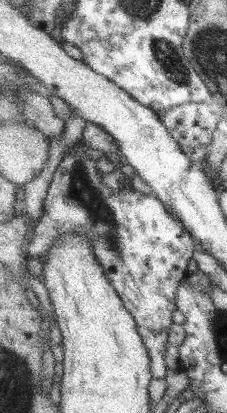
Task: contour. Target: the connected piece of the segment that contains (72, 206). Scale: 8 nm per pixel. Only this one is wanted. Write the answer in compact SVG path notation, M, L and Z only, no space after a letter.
M82 142L70 148L56 170L45 201L44 214L35 223L33 238L26 247L27 255L32 259L38 259L44 265L49 251L57 245L61 235L77 233L80 237L87 237L96 259L102 264L105 274L121 296L126 309L135 317L138 331L141 332L142 339L149 349L150 359L153 359L153 377L164 379L168 373L168 365L164 361L164 347L169 342L169 331L174 325L172 315L178 310L178 290L187 276L188 263L195 257L199 248L198 241L154 193L110 189L103 183L97 161L88 156L86 149Z

